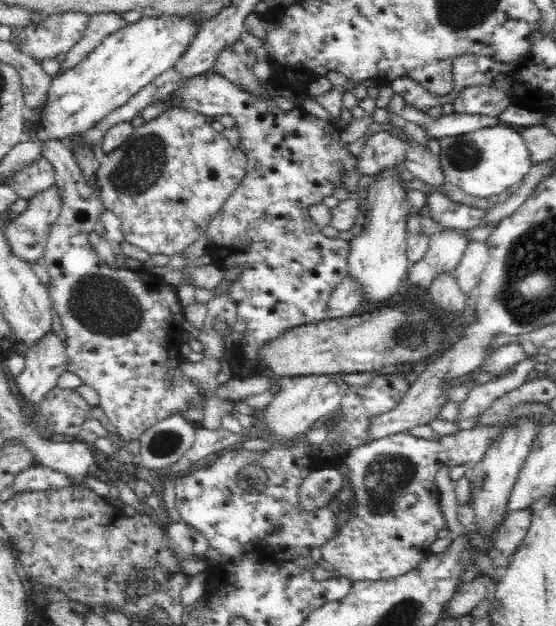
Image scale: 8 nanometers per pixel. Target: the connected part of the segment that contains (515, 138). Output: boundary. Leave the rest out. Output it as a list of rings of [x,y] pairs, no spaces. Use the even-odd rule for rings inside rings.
[[[502,123],[483,127],[452,137],[440,137],[441,153],[438,156],[445,175],[445,182],[458,186],[474,197],[487,198],[506,191],[510,186],[520,184],[532,167],[530,152],[520,132]]]

